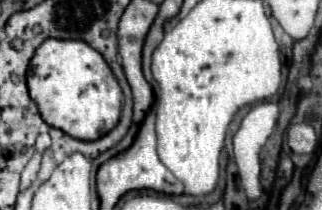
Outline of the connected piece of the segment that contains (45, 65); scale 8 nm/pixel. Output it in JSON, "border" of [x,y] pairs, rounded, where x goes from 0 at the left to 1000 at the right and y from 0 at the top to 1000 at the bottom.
{"border":[[[146,181],[109,248],[96,305],[96,324],[84,333],[84,419],[90,419],[90,457],[102,467],[102,486],[115,495],[121,533],[134,543],[134,571],[165,600],[183,610],[196,629],[208,629],[214,648],[239,657],[239,667],[301,667],[314,648],[326,648],[339,619],[351,619],[370,581],[370,543],[376,543],[376,476],[382,476],[382,438],[351,362],[351,343],[339,333],[332,295],[320,286],[320,267],[289,238],[270,200],[258,190],[177,190],[177,181]]]}

